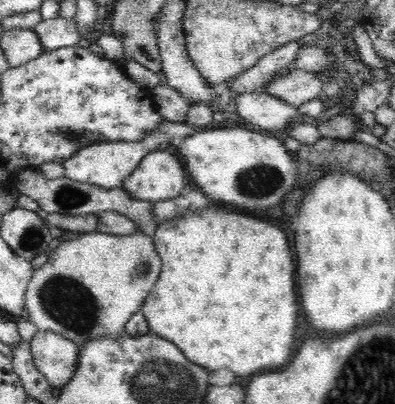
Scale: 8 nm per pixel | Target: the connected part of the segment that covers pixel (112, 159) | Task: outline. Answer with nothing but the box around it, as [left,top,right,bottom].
[64,120,202,188]

